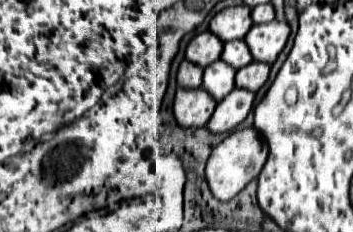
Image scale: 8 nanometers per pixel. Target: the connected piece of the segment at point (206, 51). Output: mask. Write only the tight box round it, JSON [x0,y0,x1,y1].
[186,32,222,68]

